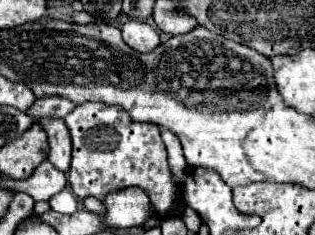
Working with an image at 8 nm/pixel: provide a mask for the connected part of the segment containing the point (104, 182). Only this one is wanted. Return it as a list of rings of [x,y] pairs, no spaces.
[[[101,102],[79,104],[67,114],[65,124],[73,138],[73,160],[67,180],[79,200],[95,196],[105,200],[109,192],[139,186],[147,192],[151,208],[163,218],[181,198],[181,188],[167,164],[167,150],[161,142],[155,124],[139,124],[121,106],[107,106]]]

